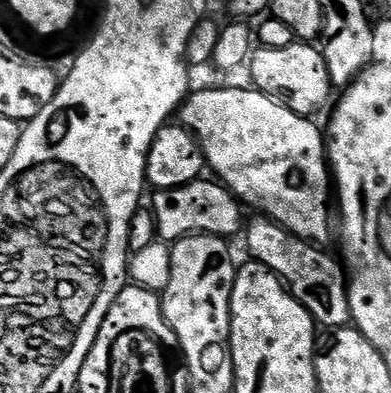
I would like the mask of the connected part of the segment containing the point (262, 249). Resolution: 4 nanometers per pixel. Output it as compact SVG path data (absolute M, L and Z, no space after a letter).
M258 217L246 224L247 251L252 260L265 265L274 275L278 275L287 285L287 290L294 295L320 328L334 329L351 323L351 305L347 292L348 276L340 260L323 252L322 246L316 245L299 235L292 235L287 228L274 219Z

